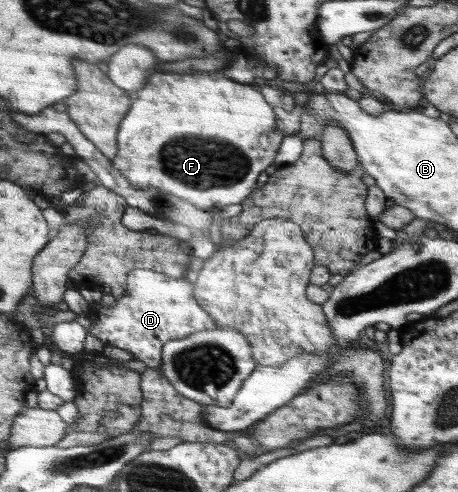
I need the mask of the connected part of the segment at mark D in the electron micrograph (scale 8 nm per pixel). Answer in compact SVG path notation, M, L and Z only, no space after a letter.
M136 269L127 274L125 293L111 307L100 302L91 304L86 318L90 320L87 330L102 344L127 350L136 363L140 360L147 368L161 370L162 347L169 340L180 340L196 332L215 328L215 321L193 295L193 284L185 277L166 276L161 272Z

